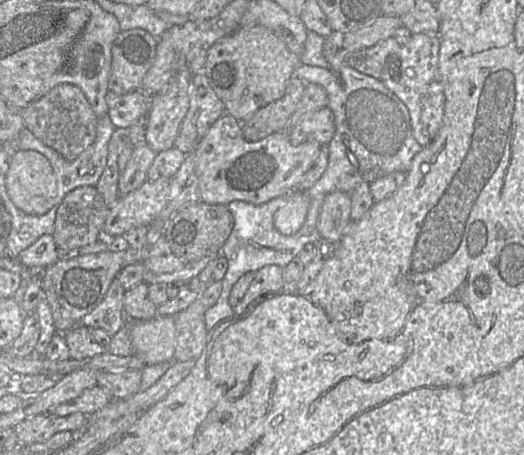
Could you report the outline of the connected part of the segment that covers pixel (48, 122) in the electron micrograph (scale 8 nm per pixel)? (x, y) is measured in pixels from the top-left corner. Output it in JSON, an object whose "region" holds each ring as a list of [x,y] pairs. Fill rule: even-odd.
{"region":[[[72,84],[55,86],[46,95],[21,110],[24,127],[65,160],[74,160],[95,140],[98,118],[83,91]]]}

